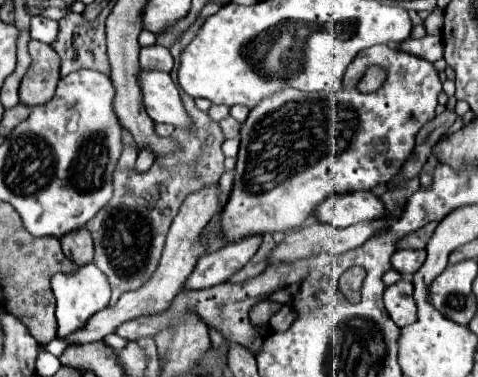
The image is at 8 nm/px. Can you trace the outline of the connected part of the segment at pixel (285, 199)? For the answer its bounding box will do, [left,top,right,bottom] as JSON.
[221,44,441,242]

